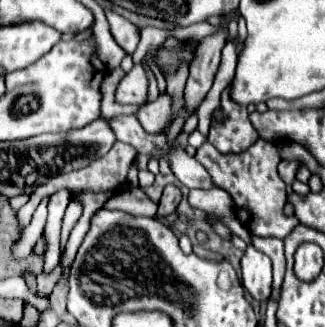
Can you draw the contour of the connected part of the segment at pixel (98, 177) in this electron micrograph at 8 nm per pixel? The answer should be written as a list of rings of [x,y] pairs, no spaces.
[[[116,143],[116,145],[106,153],[106,157],[92,161],[88,167],[69,173],[58,173],[58,175],[50,177],[48,183],[39,185],[30,193],[32,199],[29,199],[29,201],[17,211],[19,223],[23,227],[26,227],[30,223],[41,200],[44,197],[51,196],[54,194],[54,191],[58,191],[58,189],[68,189],[68,191],[92,191],[92,193],[98,193],[98,191],[108,191],[108,189],[116,189],[118,185],[124,185],[124,183],[126,183],[128,167],[132,165],[132,159],[134,159],[134,157],[136,157],[136,149],[132,149],[132,145]]]

